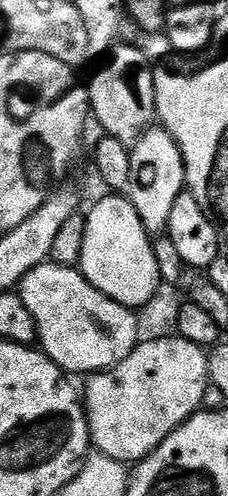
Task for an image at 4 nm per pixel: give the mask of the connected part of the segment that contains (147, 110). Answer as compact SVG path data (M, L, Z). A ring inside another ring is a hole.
M118 44L105 66L87 81L92 120L101 124L101 133L114 137L119 143L132 147L154 124L155 103L154 66L149 66L145 53L133 45ZM113 57L113 58L112 58ZM110 60L110 61L109 61ZM109 61L109 62L108 62Z

